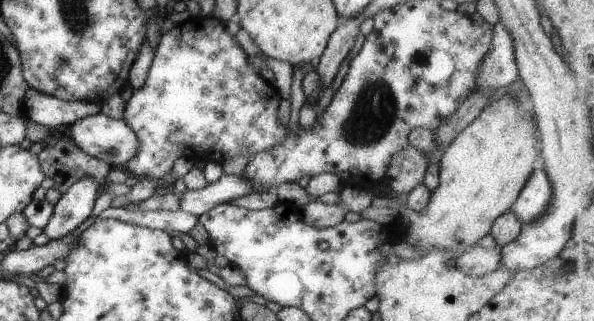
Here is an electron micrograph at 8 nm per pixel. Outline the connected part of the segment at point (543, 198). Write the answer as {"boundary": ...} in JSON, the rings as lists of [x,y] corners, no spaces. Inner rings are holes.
{"boundary":[[[535,170],[529,175],[509,209],[523,224],[538,219],[550,203],[550,198],[551,187],[547,175],[541,170]]]}

